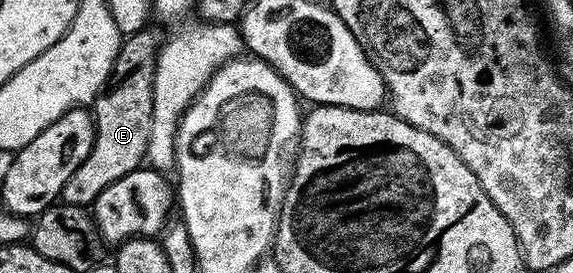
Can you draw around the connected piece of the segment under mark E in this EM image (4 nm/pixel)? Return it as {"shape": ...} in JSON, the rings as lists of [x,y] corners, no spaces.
{"shape":[[[143,29],[135,35],[125,36],[122,48],[110,71],[104,90],[92,104],[94,116],[94,144],[92,153],[68,177],[60,196],[63,204],[86,207],[113,182],[119,181],[128,173],[143,166],[148,149],[148,137],[152,137],[152,93],[156,77],[158,49],[162,46],[163,36],[151,29]]]}

